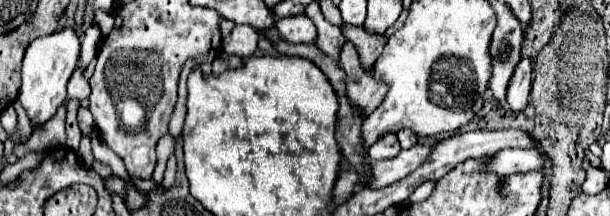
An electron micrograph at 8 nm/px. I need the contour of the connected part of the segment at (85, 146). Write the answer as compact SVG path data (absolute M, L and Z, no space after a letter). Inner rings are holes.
M85 135L82 136L80 147L77 151L77 154L80 158L82 165L85 168L91 168L92 163L94 161L94 156L92 154L91 149L91 140L88 136Z

